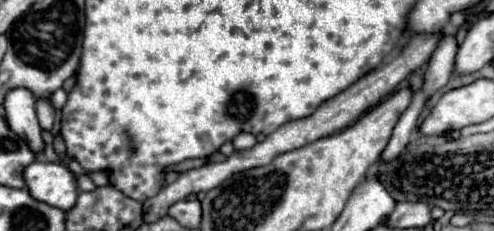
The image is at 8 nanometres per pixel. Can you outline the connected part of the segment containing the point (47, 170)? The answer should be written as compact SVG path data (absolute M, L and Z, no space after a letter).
M34 162L24 170L26 188L32 198L56 206L60 210L70 210L78 198L76 176L62 164L56 162Z

